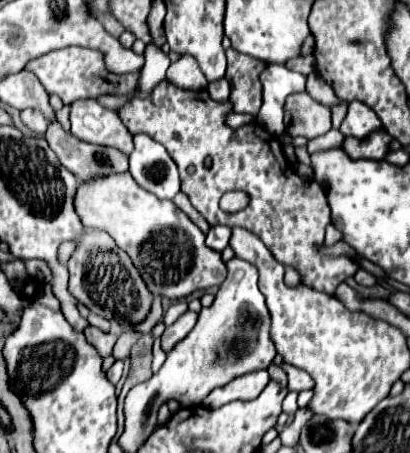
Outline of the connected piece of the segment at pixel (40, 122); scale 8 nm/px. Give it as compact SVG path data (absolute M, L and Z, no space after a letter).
M24 109L22 111L22 121L32 131L38 131L38 133L44 133L48 129L48 123L50 123L42 111L34 111L34 109Z

